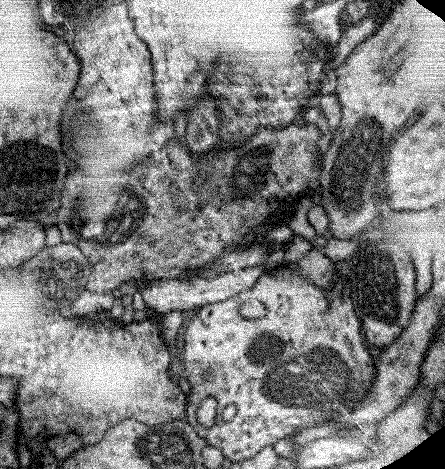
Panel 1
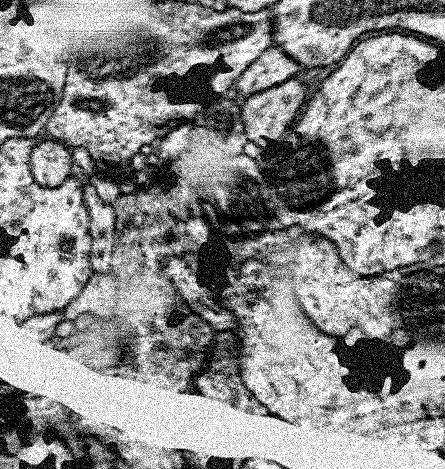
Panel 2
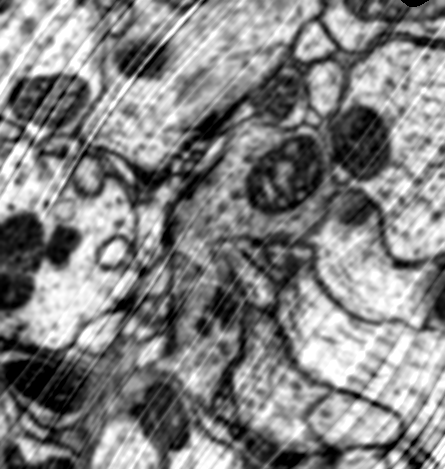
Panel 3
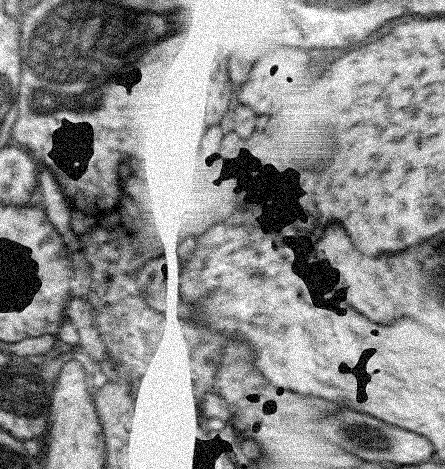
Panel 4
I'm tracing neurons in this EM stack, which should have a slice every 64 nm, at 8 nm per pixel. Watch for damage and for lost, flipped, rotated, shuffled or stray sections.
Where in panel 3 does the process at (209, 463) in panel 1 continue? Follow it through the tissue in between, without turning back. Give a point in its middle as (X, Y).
(10, 132)

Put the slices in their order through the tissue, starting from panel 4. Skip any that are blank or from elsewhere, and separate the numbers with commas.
4, 2, 3, 1

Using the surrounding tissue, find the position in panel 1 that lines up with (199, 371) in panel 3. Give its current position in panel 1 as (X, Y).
(308, 157)

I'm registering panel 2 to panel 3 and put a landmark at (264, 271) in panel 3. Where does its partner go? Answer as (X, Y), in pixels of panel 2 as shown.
(239, 303)

